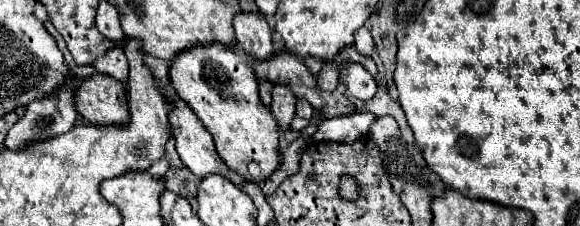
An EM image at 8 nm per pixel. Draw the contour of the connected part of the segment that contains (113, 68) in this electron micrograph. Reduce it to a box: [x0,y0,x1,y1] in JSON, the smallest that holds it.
[93,47,129,83]

